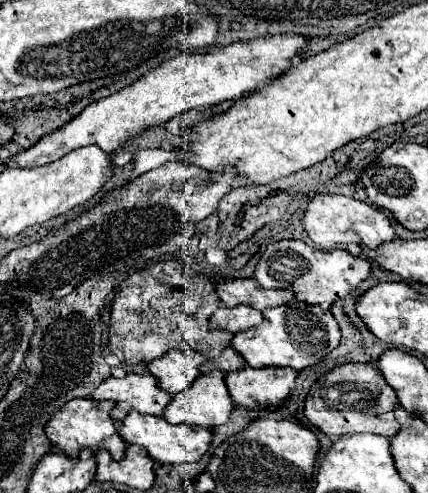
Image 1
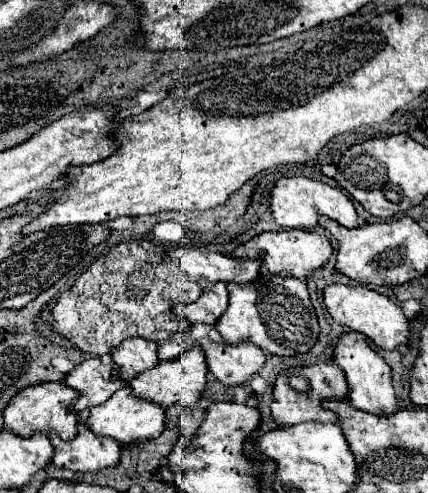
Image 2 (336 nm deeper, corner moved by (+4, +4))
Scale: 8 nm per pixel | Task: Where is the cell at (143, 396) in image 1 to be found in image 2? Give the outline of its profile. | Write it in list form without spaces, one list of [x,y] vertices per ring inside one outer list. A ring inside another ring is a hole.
[[[92,357],[76,365],[66,375],[66,385],[78,391],[78,399],[70,405],[74,413],[86,411],[90,407],[96,407],[104,401],[108,401],[118,389],[122,389],[126,383],[114,377],[114,363],[110,359]]]

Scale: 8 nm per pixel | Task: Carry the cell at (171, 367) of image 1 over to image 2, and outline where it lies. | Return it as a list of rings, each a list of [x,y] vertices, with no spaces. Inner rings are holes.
[[[140,337],[124,339],[116,351],[112,349],[112,361],[118,369],[118,377],[122,381],[130,381],[142,371],[156,367],[158,365],[156,349],[158,349],[156,343]]]

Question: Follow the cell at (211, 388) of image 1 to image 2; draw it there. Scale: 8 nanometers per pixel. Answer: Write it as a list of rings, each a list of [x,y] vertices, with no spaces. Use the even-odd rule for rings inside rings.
[[[192,347],[192,349],[186,349],[180,357],[172,359],[172,361],[160,361],[154,369],[140,373],[140,377],[134,377],[130,381],[130,387],[136,397],[150,399],[164,409],[170,407],[172,403],[190,407],[200,399],[200,393],[206,385],[206,371],[208,371],[208,367],[206,367],[206,359],[204,359],[204,351],[200,347]]]

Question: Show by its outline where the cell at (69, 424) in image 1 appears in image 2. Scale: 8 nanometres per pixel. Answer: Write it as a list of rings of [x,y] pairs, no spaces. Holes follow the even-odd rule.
[[[40,383],[40,385],[30,385],[28,389],[22,389],[12,397],[12,401],[4,409],[4,425],[20,435],[20,437],[30,437],[32,431],[56,431],[60,439],[70,441],[76,437],[76,421],[78,417],[68,409],[68,397],[76,397],[78,393],[64,383]]]

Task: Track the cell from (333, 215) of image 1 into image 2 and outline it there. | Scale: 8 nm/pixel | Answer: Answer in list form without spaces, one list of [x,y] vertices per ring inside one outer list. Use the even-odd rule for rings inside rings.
[[[308,177],[278,179],[270,191],[270,209],[274,221],[286,229],[312,229],[314,225],[318,225],[320,215],[326,215],[344,227],[358,225],[358,213],[354,209],[354,203],[340,189]]]

